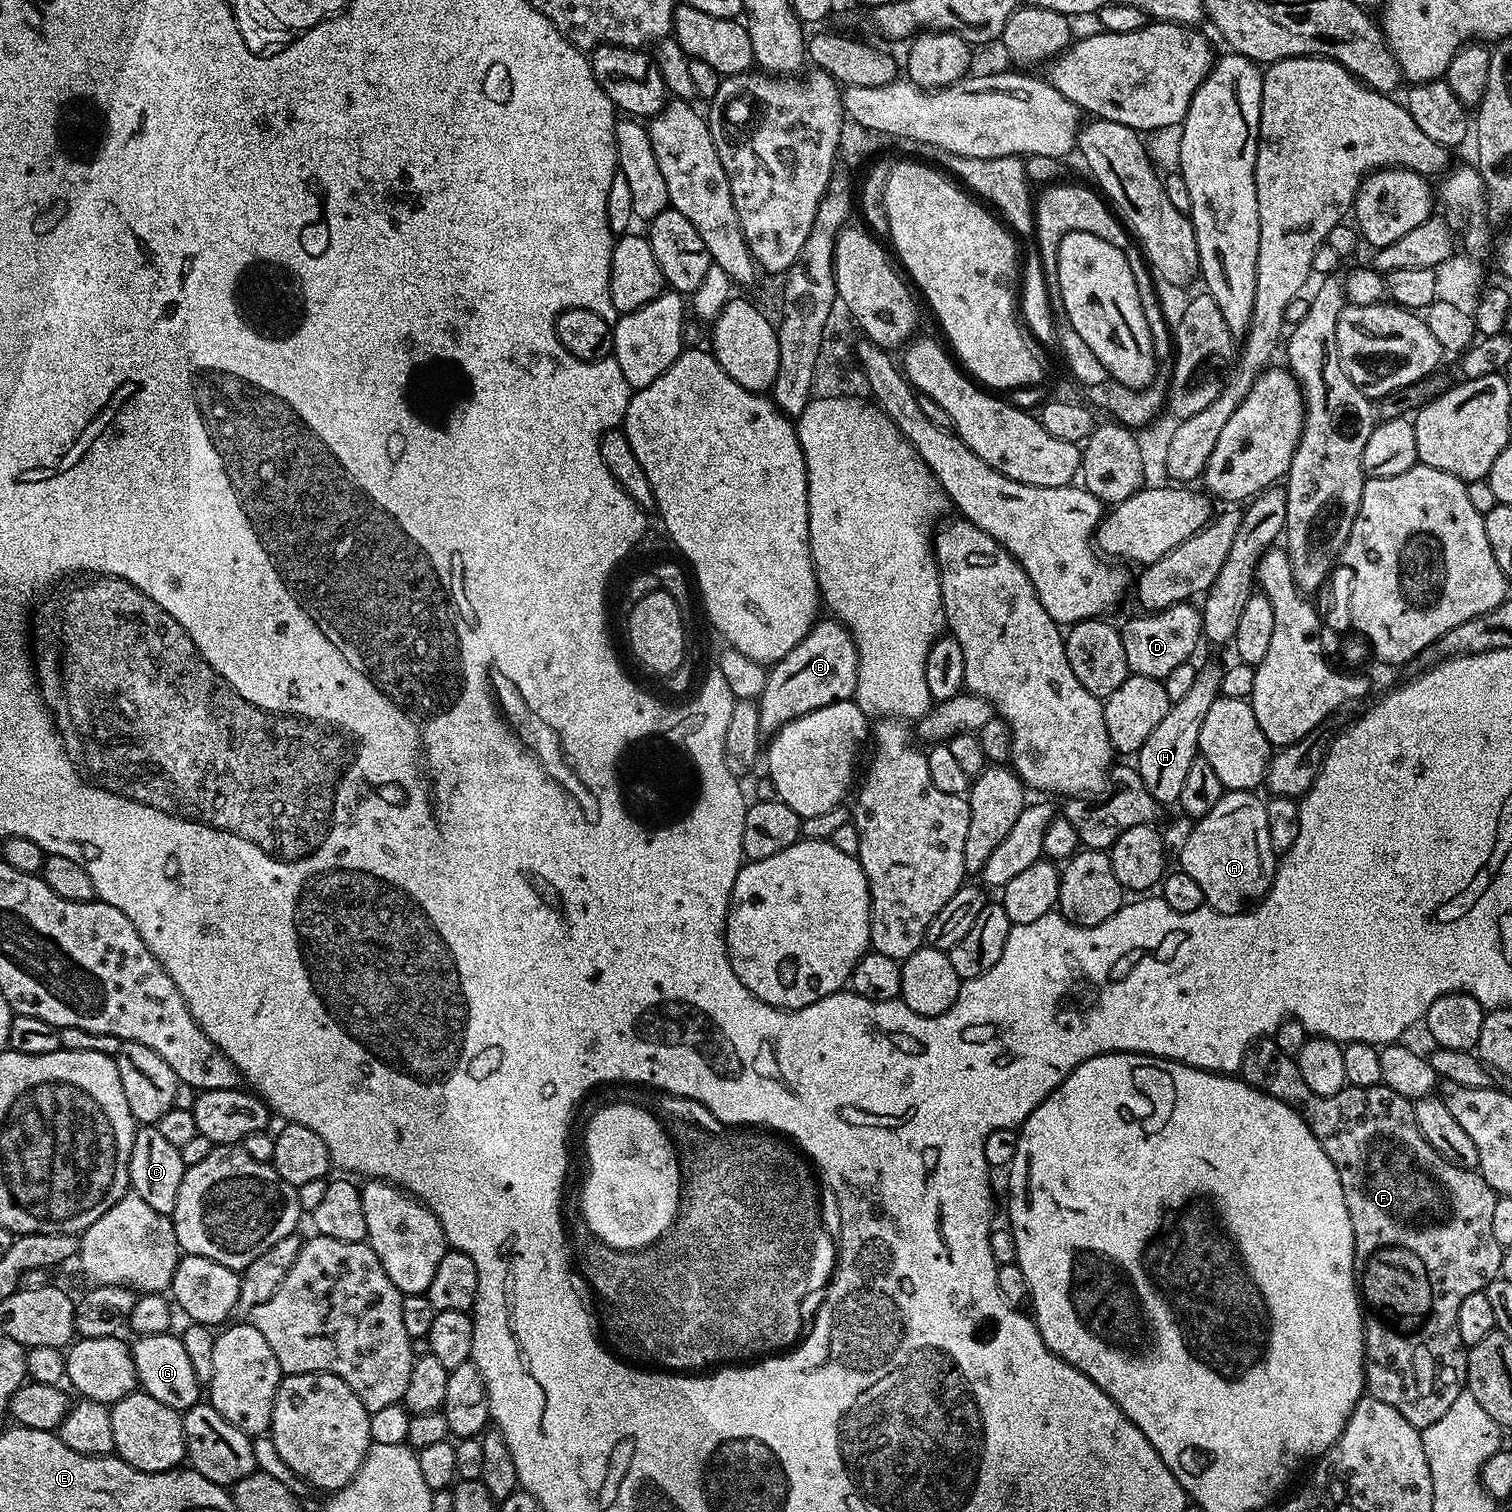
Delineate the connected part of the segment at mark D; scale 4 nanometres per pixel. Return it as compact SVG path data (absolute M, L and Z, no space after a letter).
M1192 602L1172 604L1169 608L1163 608L1161 612L1140 614L1144 616L1136 616L1133 620L1126 621L1124 626L1122 625L1119 631L1126 652L1129 673L1163 682L1170 674L1170 670L1174 670L1174 666L1182 666L1193 659L1192 655L1195 654L1196 647L1204 636L1204 617L1201 609L1197 605L1195 608L1194 605L1195 603Z

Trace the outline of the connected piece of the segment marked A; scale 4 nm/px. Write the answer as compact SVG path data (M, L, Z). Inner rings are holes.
M1252 790L1225 791L1224 797L1201 820L1192 825L1192 833L1186 838L1186 846L1178 853L1179 871L1190 874L1198 886L1202 886L1207 907L1215 912L1243 912L1253 902L1259 901L1276 876L1278 853L1270 846L1270 830L1266 826L1266 803Z

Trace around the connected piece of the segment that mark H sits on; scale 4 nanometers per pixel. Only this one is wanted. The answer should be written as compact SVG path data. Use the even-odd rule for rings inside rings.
M1200 664L1194 686L1190 686L1190 694L1186 698L1178 698L1169 707L1166 718L1154 726L1150 738L1142 742L1138 759L1138 771L1142 782L1150 790L1150 794L1161 806L1175 805L1182 794L1182 781L1186 779L1186 773L1190 766L1198 758L1200 747L1198 746L1198 734L1202 726L1202 718L1206 718L1206 710L1214 706L1217 696L1221 695L1220 683L1224 677L1224 668L1216 664Z

